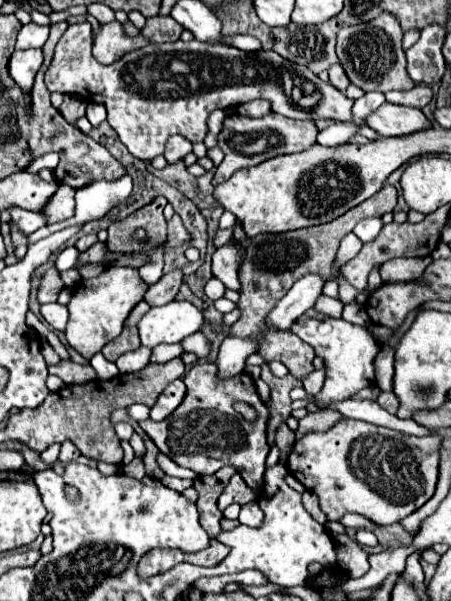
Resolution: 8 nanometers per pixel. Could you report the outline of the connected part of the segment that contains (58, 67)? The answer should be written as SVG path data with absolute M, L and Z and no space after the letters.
M88 21L74 23L66 29L56 45L54 59L46 71L48 91L64 95L78 95L84 101L102 103L108 111L108 123L118 133L128 151L142 159L154 159L164 153L164 143L170 135L178 133L192 143L204 141L208 135L208 115L214 109L226 109L252 99L266 99L272 103L272 111L290 119L352 119L354 101L348 99L332 83L324 83L316 73L304 65L288 65L320 91L320 101L314 109L306 111L296 107L284 93L280 83L280 69L286 67L286 59L274 51L240 51L222 41L174 41L162 45L146 45L138 51L126 53L114 65L102 65L92 57L90 49L92 25Z

